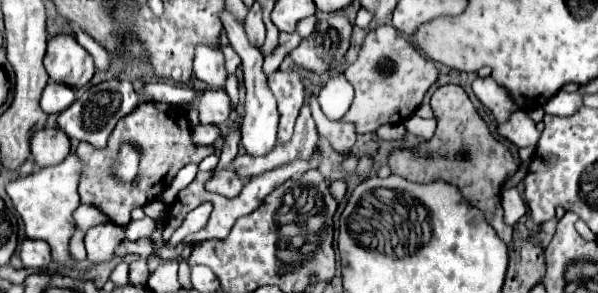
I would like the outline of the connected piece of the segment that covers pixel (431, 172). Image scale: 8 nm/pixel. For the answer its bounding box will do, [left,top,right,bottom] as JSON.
[388,84,518,244]

